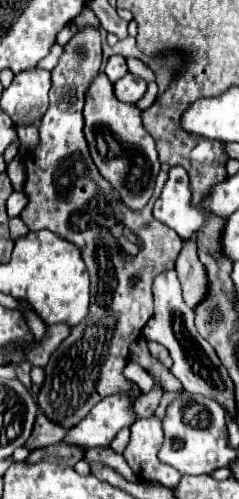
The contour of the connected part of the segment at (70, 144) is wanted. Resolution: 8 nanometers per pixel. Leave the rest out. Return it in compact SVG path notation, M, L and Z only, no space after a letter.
M87 25L79 29L77 35L63 47L59 63L51 71L51 77L53 77L53 87L49 91L51 103L39 125L41 143L23 161L25 175L27 175L23 193L27 197L27 205L19 217L29 227L29 231L49 229L61 239L77 245L81 249L81 257L91 277L89 315L77 327L73 327L71 335L51 353L51 359L45 365L45 381L37 395L39 399L37 403L43 415L65 429L71 429L81 419L85 419L89 411L103 397L113 395L117 391L125 391L125 387L133 387L133 391L139 391L135 383L123 377L123 367L127 365L127 359L129 359L129 347L131 343L139 339L145 323L153 315L153 291L151 291L153 279L159 273L175 267L177 255L181 253L181 245L183 245L183 239L173 229L165 227L151 215L153 203L167 181L167 173L161 171L157 175L157 189L155 189L155 195L149 199L149 203L141 211L131 211L129 207L125 207L125 203L121 201L113 185L99 173L99 169L95 167L89 155L89 145L83 137L83 115L81 115L83 93L85 93L85 87L89 87L93 75L97 75L99 67L101 67L101 33L97 27Z

